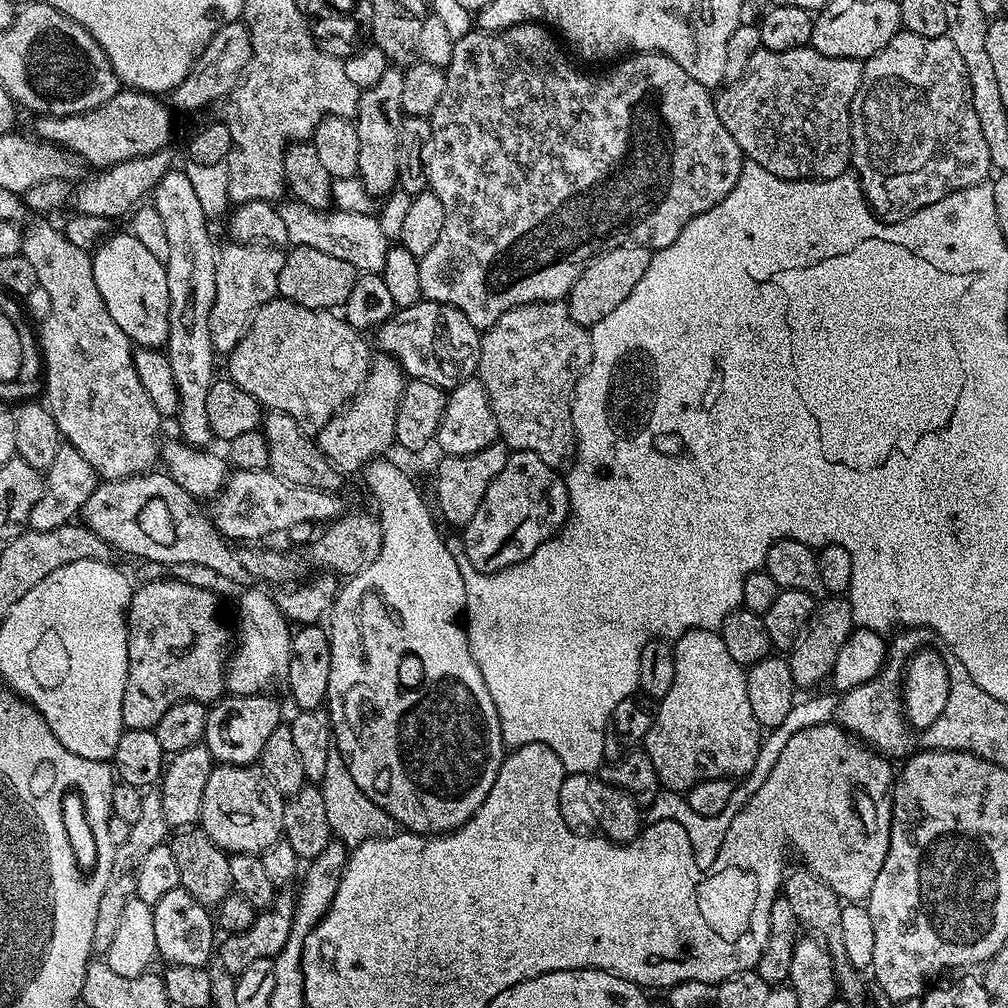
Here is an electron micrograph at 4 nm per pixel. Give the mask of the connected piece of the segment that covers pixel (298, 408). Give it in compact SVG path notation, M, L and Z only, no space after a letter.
M283 298L268 300L254 314L238 346L227 353L227 375L265 409L272 408L268 410L294 418L301 433L318 434L322 426L326 426L326 422L330 422L330 418L345 407L364 385L370 355L368 356L368 348L360 336L363 335L351 328L343 315L335 311L298 306Z

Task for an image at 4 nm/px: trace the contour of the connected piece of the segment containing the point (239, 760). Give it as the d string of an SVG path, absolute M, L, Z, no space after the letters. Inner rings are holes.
M272 694L255 696L225 695L208 709L203 743L210 750L216 764L256 764L262 754L262 746L270 734L282 722L280 704Z

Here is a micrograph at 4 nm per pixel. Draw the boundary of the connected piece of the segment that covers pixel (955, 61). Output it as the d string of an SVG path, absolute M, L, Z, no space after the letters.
M903 30L897 32L894 38L878 54L874 54L869 60L863 61L862 82L852 99L852 162L851 171L857 180L860 181L860 188L864 191L864 199L868 201L871 211L881 219L888 222L905 220L946 198L951 192L957 192L963 188L969 188L975 184L983 184L989 178L988 172L993 171L990 162L990 150L986 150L986 138L982 138L982 125L978 123L978 114L974 114L974 98L970 98L970 78L966 70L966 62L962 62L962 54L954 47L954 42L950 42L948 36L938 38L922 38L913 32Z

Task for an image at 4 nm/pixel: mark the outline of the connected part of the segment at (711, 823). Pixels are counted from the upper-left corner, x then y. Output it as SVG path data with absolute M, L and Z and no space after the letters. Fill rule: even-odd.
M829 690L826 694L818 694L806 700L801 699L793 704L790 713L786 714L786 718L779 723L779 726L771 729L760 741L758 758L755 759L755 766L747 775L741 777L737 783L736 789L726 803L726 807L717 817L702 817L694 812L687 799L673 789L662 788L657 796L656 808L662 814L670 814L671 820L678 822L680 826L684 826L686 834L689 835L691 852L694 854L694 862L702 872L711 871L718 856L718 850L721 848L722 838L725 837L725 830L729 828L730 822L733 821L740 812L741 808L762 788L763 783L770 776L770 771L778 762L778 757L782 754L782 750L786 748L786 743L790 742L790 738L794 734L800 733L810 726L831 723L835 717L837 708L840 705L841 695L834 690ZM804 700L804 701L803 701Z

